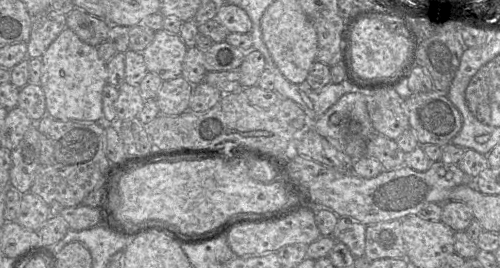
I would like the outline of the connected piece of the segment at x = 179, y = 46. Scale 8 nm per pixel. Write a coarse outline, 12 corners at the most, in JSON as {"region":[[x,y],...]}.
{"region":[[155,32],[142,52],[149,73],[181,76],[188,47],[178,34]]}

